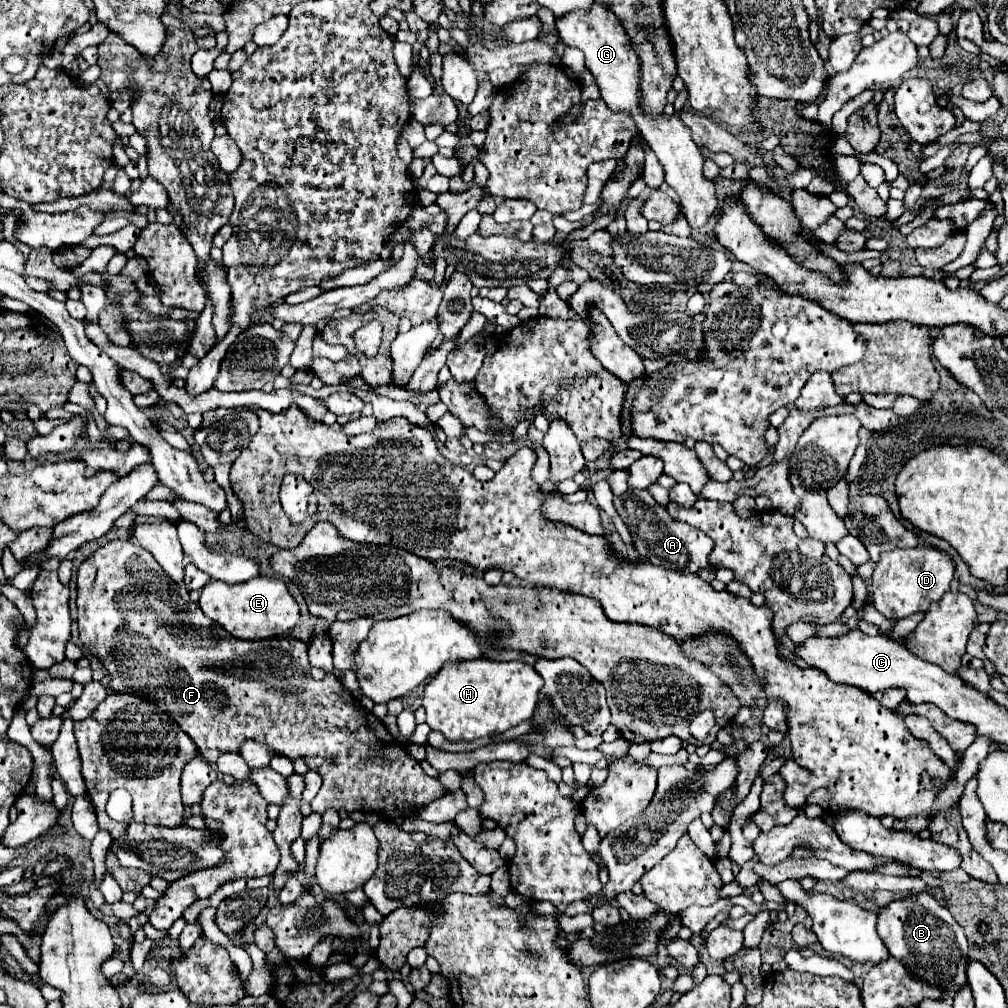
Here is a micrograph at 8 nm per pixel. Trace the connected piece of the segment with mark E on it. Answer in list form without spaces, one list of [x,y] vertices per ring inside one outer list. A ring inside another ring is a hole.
[[[254,577],[250,581],[228,585],[210,581],[198,601],[200,609],[218,625],[222,625],[236,639],[272,639],[288,633],[300,619],[296,599],[290,595],[286,583],[274,577]]]

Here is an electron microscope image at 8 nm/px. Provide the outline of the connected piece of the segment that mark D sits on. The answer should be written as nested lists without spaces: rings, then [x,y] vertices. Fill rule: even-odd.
[[[914,547],[914,549],[894,549],[882,553],[872,573],[874,583],[874,607],[886,619],[898,621],[914,613],[924,613],[932,601],[938,601],[948,589],[954,577],[954,563],[944,551],[936,547]]]

